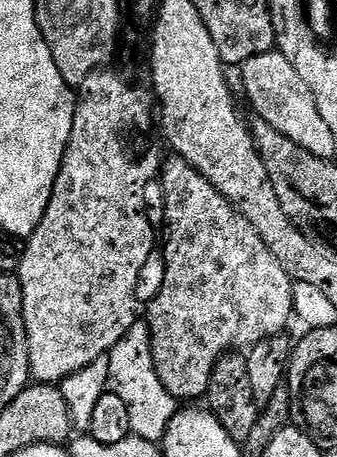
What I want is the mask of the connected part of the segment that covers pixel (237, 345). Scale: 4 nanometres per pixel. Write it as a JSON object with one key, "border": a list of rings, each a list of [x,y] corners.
{"border":[[[171,157],[168,163],[166,160],[161,167],[161,182],[163,185],[163,221],[165,224],[165,242],[162,244],[161,250],[163,262],[166,263],[167,268],[161,289],[154,299],[146,304],[145,322],[151,328],[151,352],[157,369],[157,377],[161,377],[161,385],[165,385],[165,389],[169,389],[169,393],[176,401],[183,401],[183,399],[202,400],[211,384],[213,369],[221,356],[234,352],[236,349],[249,349],[254,343],[265,337],[280,334],[286,328],[283,326],[289,321],[292,322],[295,309],[292,291],[293,280],[281,265],[281,261],[277,261],[277,257],[273,257],[273,253],[269,253],[265,241],[261,241],[261,237],[257,237],[253,225],[249,225],[249,221],[245,221],[245,217],[238,215],[235,207],[229,205],[229,201],[225,201],[225,197],[221,197],[221,193],[217,193],[217,189],[213,189],[213,185],[209,185],[205,176],[197,169],[193,169],[193,165],[189,165],[189,161],[178,157]]]}

